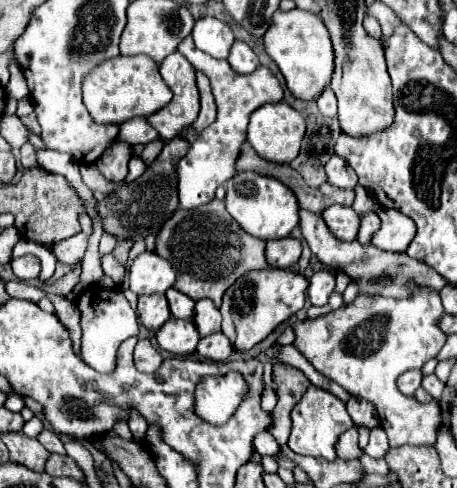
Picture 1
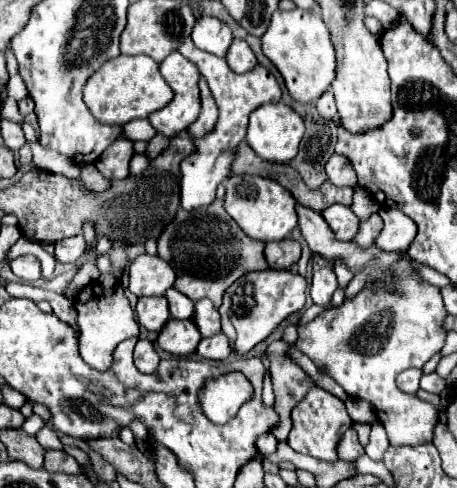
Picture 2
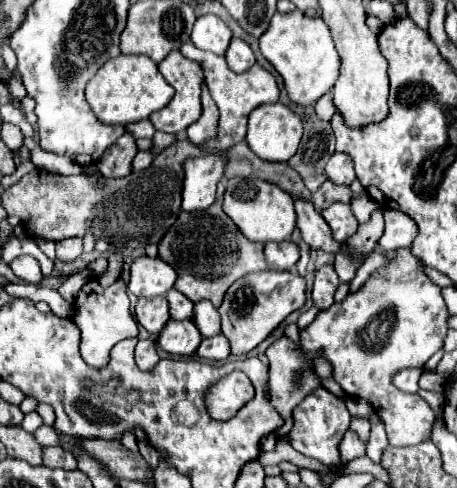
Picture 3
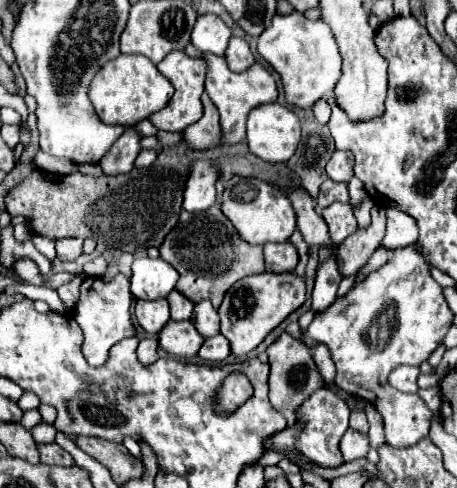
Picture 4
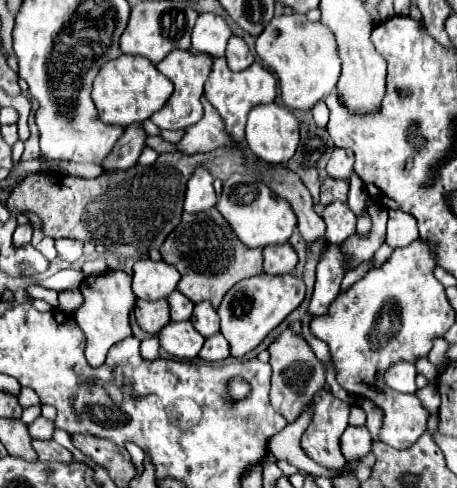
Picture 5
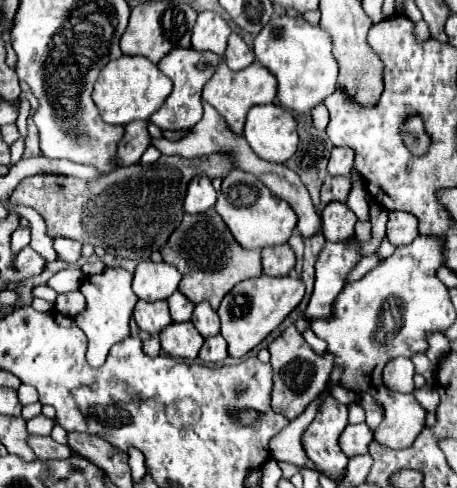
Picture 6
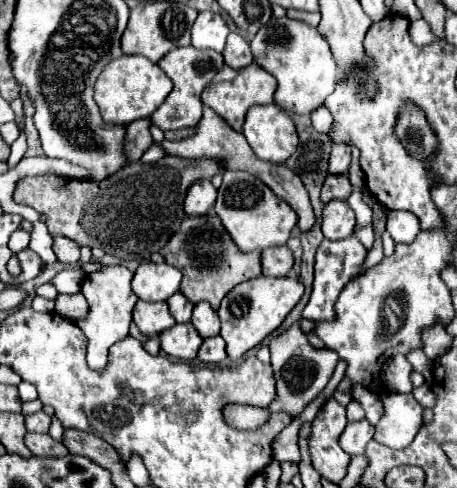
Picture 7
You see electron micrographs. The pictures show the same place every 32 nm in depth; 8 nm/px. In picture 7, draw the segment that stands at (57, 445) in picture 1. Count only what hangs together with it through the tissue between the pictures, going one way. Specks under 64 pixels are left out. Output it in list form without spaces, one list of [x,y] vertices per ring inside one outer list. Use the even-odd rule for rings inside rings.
[[[42,410],[34,412],[32,416],[26,416],[26,428],[28,432],[48,432],[50,426],[50,416],[46,416]]]

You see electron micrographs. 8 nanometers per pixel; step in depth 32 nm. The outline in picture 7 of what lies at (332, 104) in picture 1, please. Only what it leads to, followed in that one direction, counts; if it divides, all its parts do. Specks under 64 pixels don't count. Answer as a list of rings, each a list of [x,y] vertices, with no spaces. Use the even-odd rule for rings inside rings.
[[[318,108],[312,112],[312,126],[318,130],[318,132],[324,132],[324,134],[330,134],[332,130],[332,114],[328,112],[328,108]]]

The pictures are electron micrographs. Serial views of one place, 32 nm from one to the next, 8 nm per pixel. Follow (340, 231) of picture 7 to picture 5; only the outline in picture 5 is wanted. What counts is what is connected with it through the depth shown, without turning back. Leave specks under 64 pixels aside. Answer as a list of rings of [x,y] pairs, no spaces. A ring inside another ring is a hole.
[[[344,202],[328,204],[322,210],[322,220],[326,222],[326,240],[332,244],[342,244],[356,232],[356,214]]]

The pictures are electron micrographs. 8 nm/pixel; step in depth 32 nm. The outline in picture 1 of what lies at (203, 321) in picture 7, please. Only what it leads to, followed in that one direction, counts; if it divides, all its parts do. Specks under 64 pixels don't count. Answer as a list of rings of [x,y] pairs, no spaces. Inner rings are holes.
[[[204,298],[196,302],[194,308],[194,324],[200,332],[200,336],[210,336],[214,332],[220,332],[220,312],[218,308],[212,304],[212,300]]]

